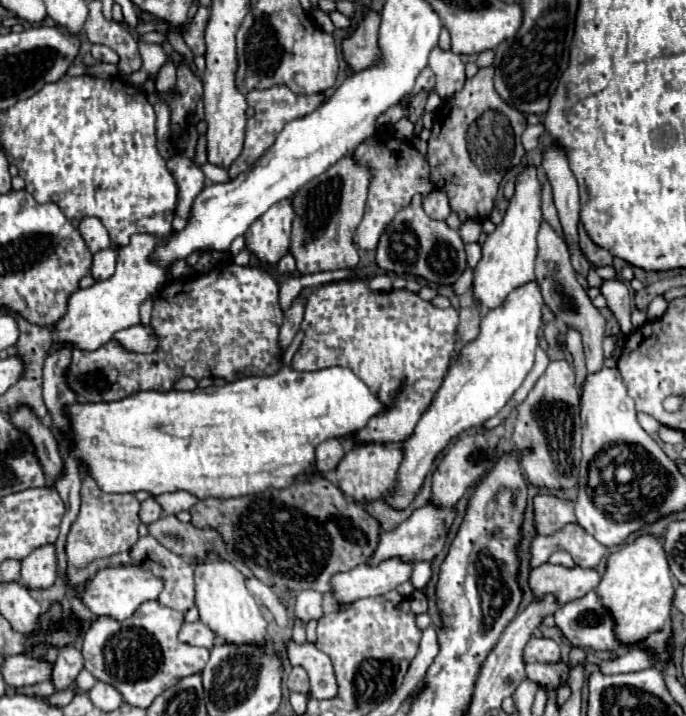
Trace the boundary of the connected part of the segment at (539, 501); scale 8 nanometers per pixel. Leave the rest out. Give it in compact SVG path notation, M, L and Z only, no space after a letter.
M536 496L534 510L538 534L552 534L554 530L560 530L560 526L576 522L574 502L570 500L560 500L556 496Z

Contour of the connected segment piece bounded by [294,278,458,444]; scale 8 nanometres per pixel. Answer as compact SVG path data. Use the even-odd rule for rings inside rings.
M342 280L320 286L312 292L304 312L304 340L294 354L294 370L322 370L330 366L344 366L352 368L352 372L372 390L372 394L382 402L386 408L382 414L372 416L372 420L350 438L358 444L390 444L390 442L404 442L414 432L416 422L420 420L422 412L430 406L434 394L438 392L446 370L450 366L454 354L454 330L458 326L458 312L454 308L440 310L432 306L432 302L422 300L418 294L406 290L392 290L392 292L370 292L366 288L366 280Z

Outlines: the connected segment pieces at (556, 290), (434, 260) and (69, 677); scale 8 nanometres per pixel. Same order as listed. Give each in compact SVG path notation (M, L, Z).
M542 220L540 232L538 232L538 256L536 256L536 282L542 290L546 306L556 314L558 320L564 320L570 328L578 330L582 334L584 344L584 356L586 356L586 368L588 374L594 374L602 370L604 366L604 352L602 352L602 338L604 338L604 318L598 312L598 308L592 304L586 290L580 286L576 272L570 264L570 254L564 238L546 222Z
M416 196L384 230L376 248L376 262L382 270L396 276L418 276L440 286L452 286L468 268L460 234L448 228L446 222L430 220L422 210L422 196Z
M64 646L60 650L60 658L56 660L54 664L54 670L52 670L52 682L54 682L54 688L60 692L60 690L66 690L74 678L78 676L78 672L84 668L84 658L80 654L78 648L74 646Z

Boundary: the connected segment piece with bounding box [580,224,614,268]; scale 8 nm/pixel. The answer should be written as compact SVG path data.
M580 224L580 248L582 248L582 252L586 254L586 258L592 262L594 268L598 268L598 266L612 266L612 258L614 258L614 256L612 256L608 250L596 246L596 244L588 238L588 234L586 234L586 230L584 230L582 224Z

